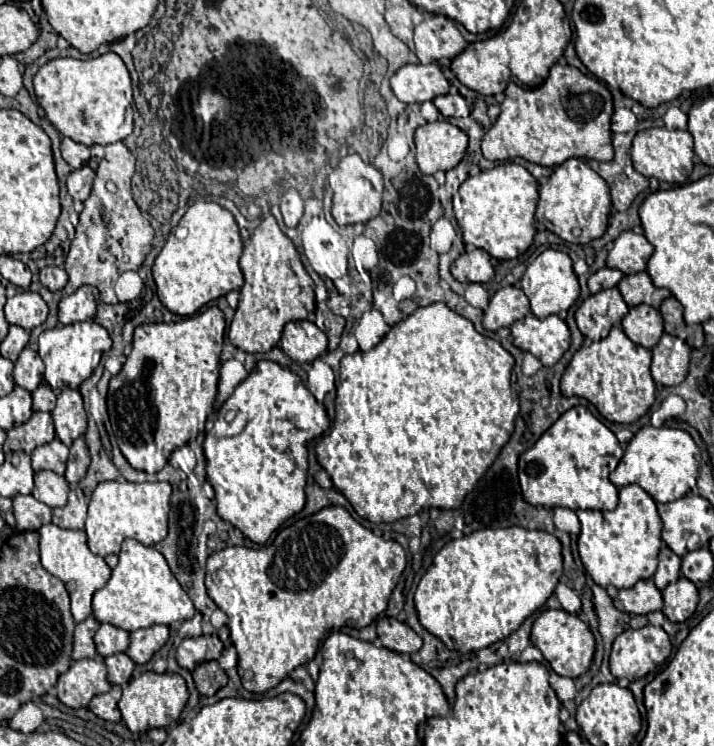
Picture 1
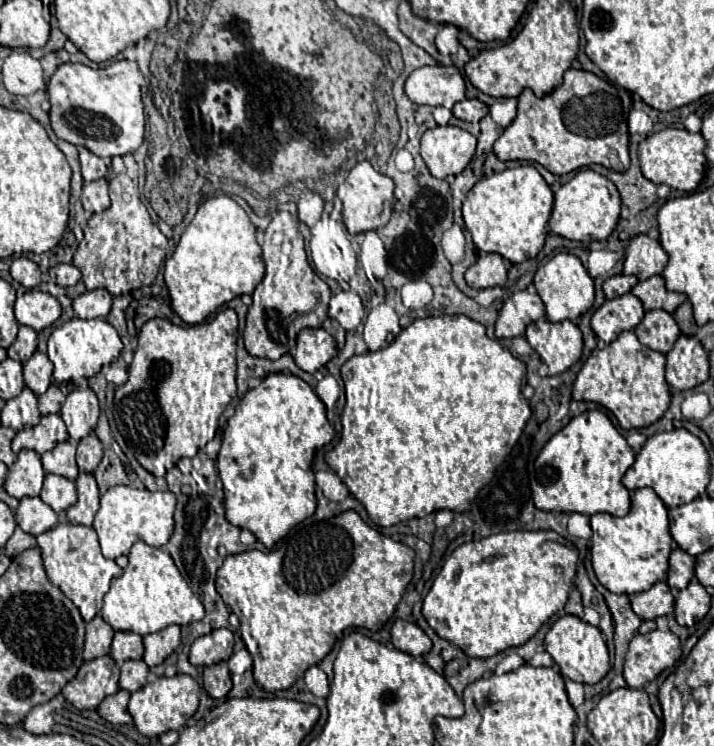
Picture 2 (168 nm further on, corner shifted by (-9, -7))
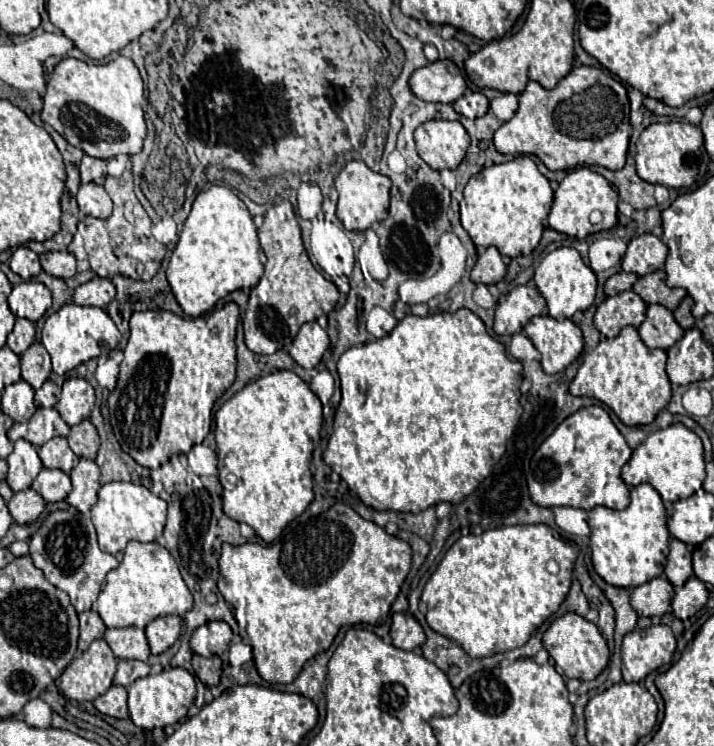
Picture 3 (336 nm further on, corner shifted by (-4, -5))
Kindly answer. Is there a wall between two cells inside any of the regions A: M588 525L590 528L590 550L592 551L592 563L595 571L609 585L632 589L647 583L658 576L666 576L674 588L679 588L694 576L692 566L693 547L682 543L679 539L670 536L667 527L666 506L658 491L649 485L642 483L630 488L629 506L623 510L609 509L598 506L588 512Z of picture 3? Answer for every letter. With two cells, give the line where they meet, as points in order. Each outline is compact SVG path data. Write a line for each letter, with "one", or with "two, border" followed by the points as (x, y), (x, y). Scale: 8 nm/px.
A: two, border (671, 537), (663, 568), (664, 575)

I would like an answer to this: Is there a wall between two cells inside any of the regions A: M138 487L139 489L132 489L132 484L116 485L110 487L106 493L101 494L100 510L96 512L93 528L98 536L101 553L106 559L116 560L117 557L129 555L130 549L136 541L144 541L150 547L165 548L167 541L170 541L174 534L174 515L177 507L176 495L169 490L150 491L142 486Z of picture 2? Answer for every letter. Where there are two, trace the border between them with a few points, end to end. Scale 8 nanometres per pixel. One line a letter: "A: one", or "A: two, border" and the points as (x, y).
A: one

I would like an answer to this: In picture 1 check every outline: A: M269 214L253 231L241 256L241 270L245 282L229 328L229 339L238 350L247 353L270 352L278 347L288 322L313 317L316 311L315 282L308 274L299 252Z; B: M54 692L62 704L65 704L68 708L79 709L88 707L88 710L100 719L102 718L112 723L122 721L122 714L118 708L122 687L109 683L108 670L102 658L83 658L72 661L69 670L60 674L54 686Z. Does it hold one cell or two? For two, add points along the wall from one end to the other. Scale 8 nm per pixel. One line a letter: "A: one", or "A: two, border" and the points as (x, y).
A: one
B: two, border (112, 685), (107, 691), (97, 694), (88, 703), (88, 706)

